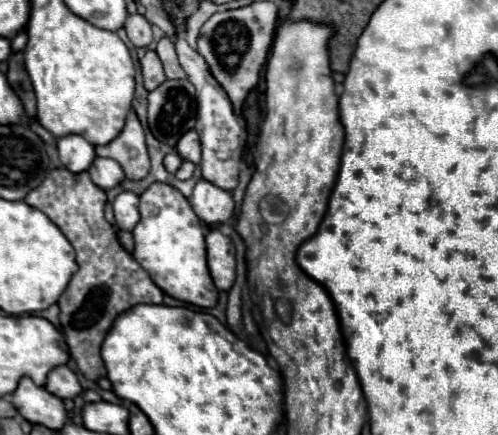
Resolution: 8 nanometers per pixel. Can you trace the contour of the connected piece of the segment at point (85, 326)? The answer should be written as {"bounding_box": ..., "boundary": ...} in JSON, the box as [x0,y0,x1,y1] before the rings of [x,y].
{"bounding_box":[24,169,164,381],"boundary":[[[54,169],[38,189],[26,195],[24,201],[30,207],[46,213],[76,251],[78,271],[58,301],[60,329],[68,341],[70,355],[76,361],[80,373],[90,381],[98,381],[106,377],[100,347],[114,319],[138,303],[162,303],[164,293],[158,289],[158,285],[154,285],[136,259],[122,249],[114,227],[104,219],[106,193],[90,181],[86,171],[70,173],[66,169]]]}

